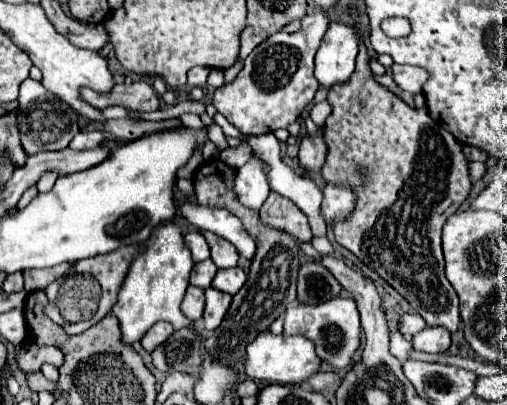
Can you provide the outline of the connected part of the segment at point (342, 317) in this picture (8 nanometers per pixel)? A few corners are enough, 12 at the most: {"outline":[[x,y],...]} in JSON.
{"outline":[[352,297],[290,305],[284,335],[306,335],[334,371],[360,349]]}

